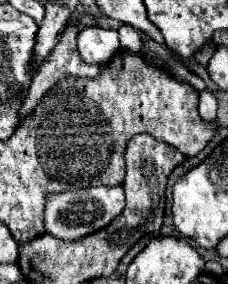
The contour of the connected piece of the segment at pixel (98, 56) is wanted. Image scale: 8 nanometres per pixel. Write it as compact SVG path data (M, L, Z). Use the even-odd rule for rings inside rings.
M89 27L79 33L79 55L85 63L109 61L119 49L119 37L113 29Z

